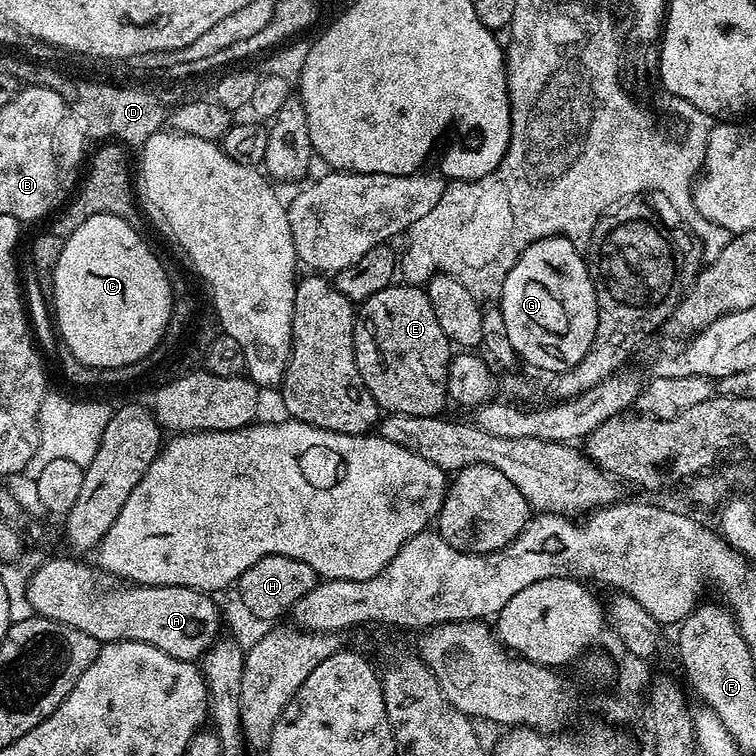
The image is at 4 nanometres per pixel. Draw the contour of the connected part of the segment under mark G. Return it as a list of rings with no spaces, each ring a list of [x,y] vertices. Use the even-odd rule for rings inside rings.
[[[544,236],[534,241],[518,258],[518,262],[506,274],[504,285],[498,290],[498,305],[506,322],[511,345],[525,364],[532,368],[541,368],[547,374],[555,374],[578,366],[594,342],[598,326],[598,306],[596,305],[596,285],[588,270],[581,249],[565,236]]]

